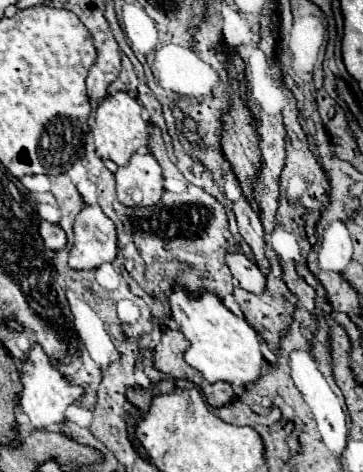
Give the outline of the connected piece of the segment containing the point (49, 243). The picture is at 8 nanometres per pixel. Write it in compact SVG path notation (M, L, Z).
M42 222L40 224L40 236L44 240L44 246L50 250L62 250L66 246L66 232L58 224Z

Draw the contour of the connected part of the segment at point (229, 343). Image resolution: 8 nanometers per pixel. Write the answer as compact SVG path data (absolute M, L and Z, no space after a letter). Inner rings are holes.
M174 288L170 308L180 332L184 332L184 336L190 340L190 348L184 354L186 362L200 370L210 384L228 382L232 386L248 386L262 376L266 358L262 354L262 342L256 330L244 318L230 312L218 296L204 292L200 298L192 298L182 288Z

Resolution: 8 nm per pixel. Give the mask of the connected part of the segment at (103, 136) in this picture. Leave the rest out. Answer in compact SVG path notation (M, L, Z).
M116 92L106 96L96 110L92 134L94 134L96 152L100 158L108 158L116 166L128 164L130 156L140 146L148 144L148 122L142 118L142 106L138 104L138 100L130 98L126 92Z

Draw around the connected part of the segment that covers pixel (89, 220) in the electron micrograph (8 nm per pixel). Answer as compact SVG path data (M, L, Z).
M84 206L74 224L70 266L76 270L92 270L104 262L114 262L116 254L118 238L114 222L98 206Z

